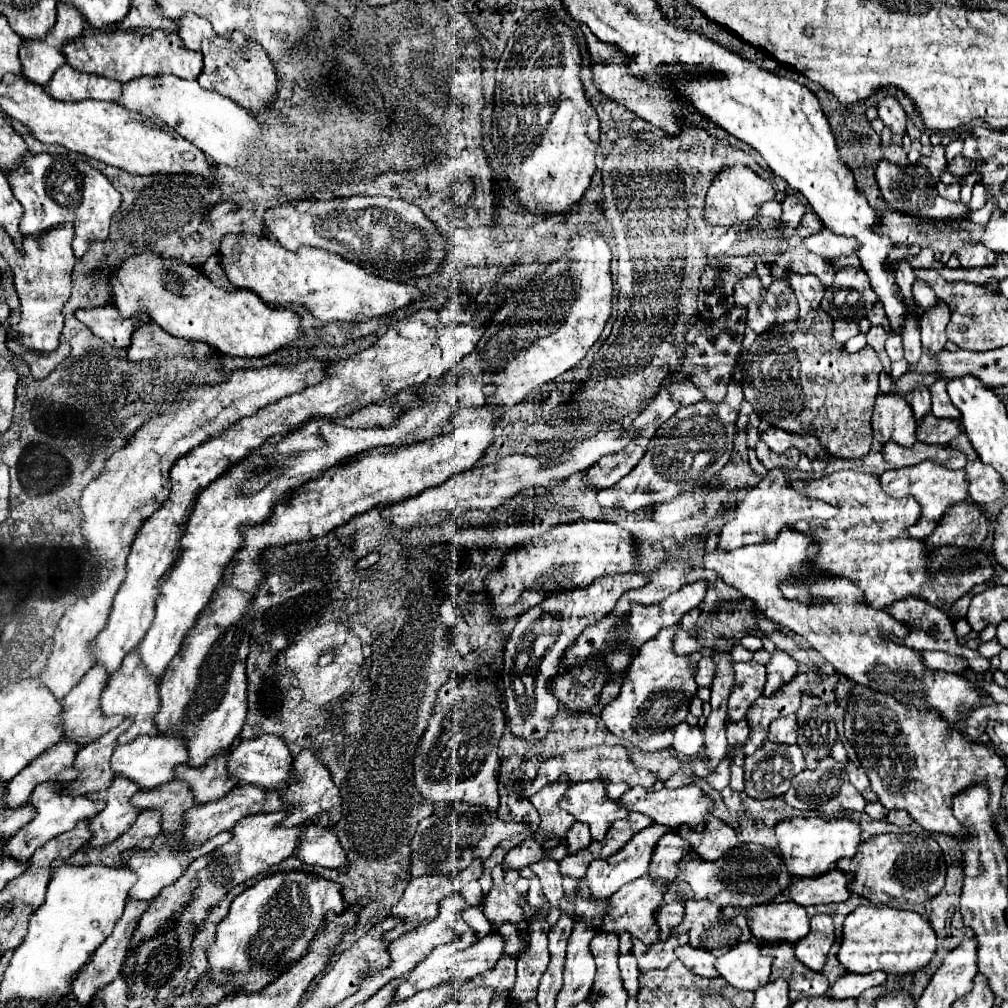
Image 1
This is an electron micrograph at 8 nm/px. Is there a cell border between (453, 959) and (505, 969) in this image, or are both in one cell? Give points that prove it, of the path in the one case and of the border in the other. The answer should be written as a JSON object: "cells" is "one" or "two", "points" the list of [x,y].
{"cells":"two","points":[[469,982],[471,979],[492,970],[505,954]]}

